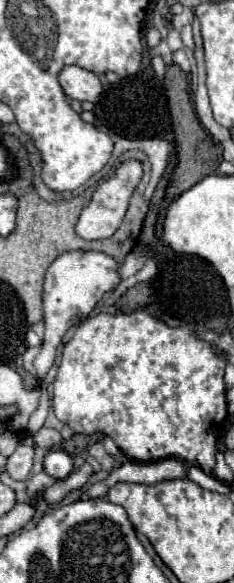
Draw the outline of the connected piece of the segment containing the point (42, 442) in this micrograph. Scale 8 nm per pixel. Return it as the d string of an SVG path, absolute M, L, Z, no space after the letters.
M42 427L36 431L36 445L38 447L44 447L44 449L52 449L56 445L62 443L62 437L56 429L48 429L48 427Z

